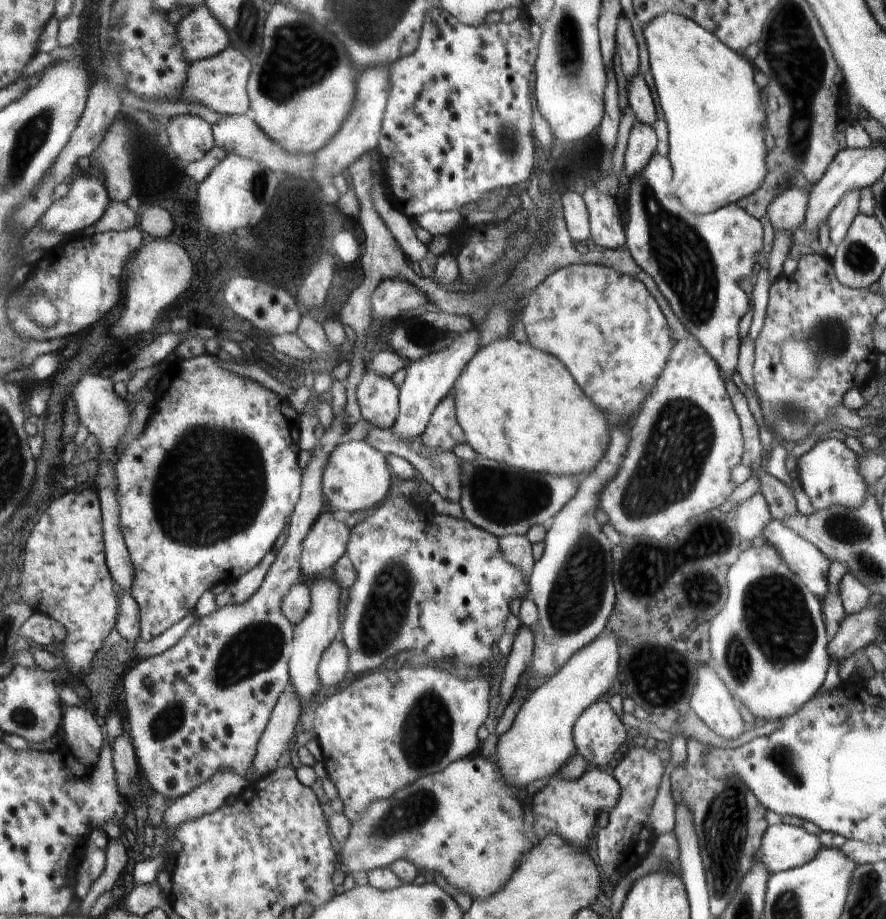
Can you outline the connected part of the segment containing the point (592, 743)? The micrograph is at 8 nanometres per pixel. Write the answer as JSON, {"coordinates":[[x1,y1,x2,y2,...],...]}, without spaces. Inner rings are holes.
{"coordinates":[[604,700,586,708,572,730,576,753,594,769,613,764,614,754,626,740,624,724]]}

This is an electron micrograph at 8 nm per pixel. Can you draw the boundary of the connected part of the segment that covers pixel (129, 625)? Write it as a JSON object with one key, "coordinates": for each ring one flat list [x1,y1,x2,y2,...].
{"coordinates":[[130,588,121,589,121,596,120,620,118,620,117,630,123,638,137,643,142,636,140,603]]}

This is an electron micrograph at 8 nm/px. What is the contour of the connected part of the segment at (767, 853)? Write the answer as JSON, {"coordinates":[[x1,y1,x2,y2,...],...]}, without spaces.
{"coordinates":[[776,824,767,826,765,836,762,836,758,856,759,861,768,868,768,872,774,874,810,863,822,848,823,844,820,844,818,836,808,833,803,827]]}

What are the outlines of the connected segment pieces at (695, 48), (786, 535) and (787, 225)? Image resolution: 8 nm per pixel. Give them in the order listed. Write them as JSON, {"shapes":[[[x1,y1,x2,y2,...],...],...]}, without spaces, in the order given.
{"shapes":[[[671,11,652,18,642,28,642,32,646,43,646,50,649,54,650,70,658,92,658,100,664,111,667,124,669,140,668,157,670,158,671,167,674,169,672,172,672,190,674,192,672,194,678,198,678,202,686,210,690,210,692,214,699,215,718,211,719,208,726,207,728,204,738,203,738,200,752,195,752,192,756,192,760,188,762,180,768,174,766,164,768,148,766,148,766,142,764,142,764,128,762,128,764,120,766,120,766,114,764,114,764,108,762,108,760,90,758,90,758,86,754,82,754,68,752,68,752,64,744,58,743,54,734,52,731,48,728,48,728,45,722,44,722,41,715,33,708,32,708,29,702,28,699,24,696,24,696,21,688,20,688,18,684,18,684,16]],[[774,518,764,524,760,537,780,554,784,564,796,573,806,588,820,596,820,600,826,600,830,592,828,570,831,562,814,544,810,544,792,528]],[[796,185,788,186,787,190,772,200,765,212,766,220,775,230,782,232,794,232,799,226,802,227,806,220,806,211,808,210,808,199,810,198,810,189,801,190]]]}

